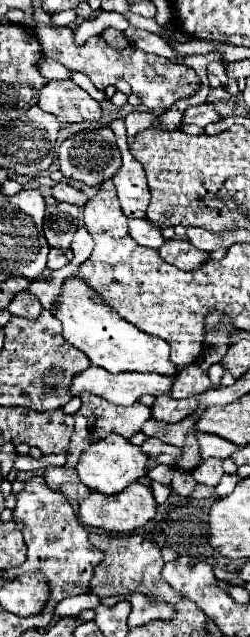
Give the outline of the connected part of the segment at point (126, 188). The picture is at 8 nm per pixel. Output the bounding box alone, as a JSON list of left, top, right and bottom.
[110,119,150,217]

